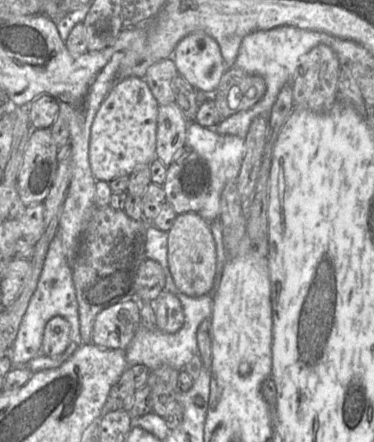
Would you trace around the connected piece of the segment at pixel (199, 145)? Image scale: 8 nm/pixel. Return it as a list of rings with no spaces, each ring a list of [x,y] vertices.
[[[190,121],[186,130],[185,144],[206,161],[210,172],[210,186],[208,189],[207,200],[204,206],[199,210],[198,214],[209,222],[215,242],[217,255],[216,274],[213,284],[213,291],[215,291],[220,284],[223,268],[229,257],[225,250],[223,225],[221,219],[219,218],[221,194],[225,185],[229,182],[236,181],[240,173],[242,161],[245,155],[245,139],[235,135],[218,134],[208,127],[203,127],[194,121]]]

